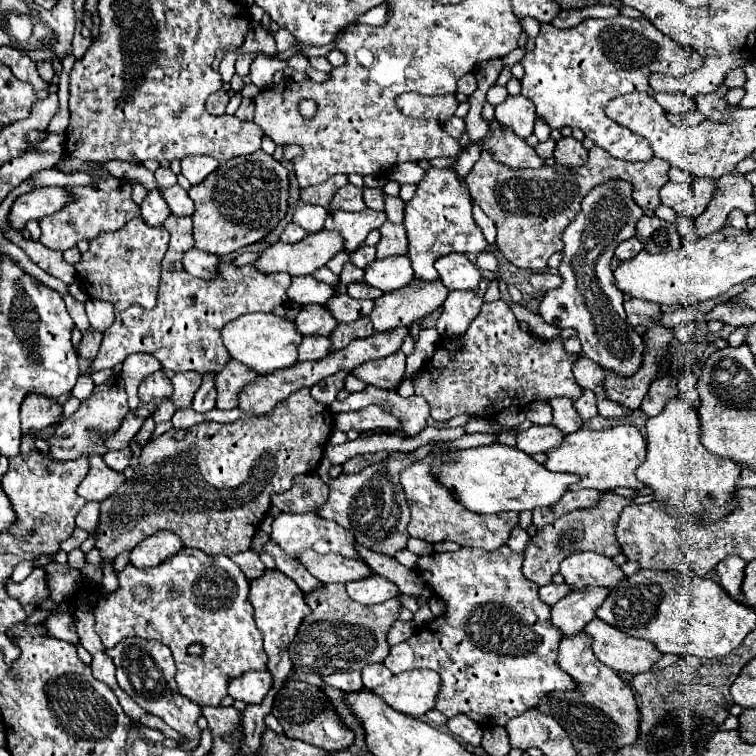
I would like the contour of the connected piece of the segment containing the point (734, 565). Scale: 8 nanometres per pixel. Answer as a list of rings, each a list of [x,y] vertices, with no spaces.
[[[728,556],[728,558],[724,558],[724,560],[716,566],[716,570],[714,570],[714,574],[716,574],[720,586],[722,586],[732,598],[740,598],[740,594],[742,594],[744,566],[746,566],[746,562],[740,560],[738,556]]]

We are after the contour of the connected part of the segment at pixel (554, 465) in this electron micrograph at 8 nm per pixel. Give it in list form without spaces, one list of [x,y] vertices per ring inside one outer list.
[[[612,426],[604,430],[580,428],[568,434],[556,450],[548,452],[546,468],[554,472],[574,472],[580,474],[580,488],[594,488],[610,492],[612,488],[642,488],[644,484],[636,478],[636,468],[646,458],[646,438],[634,426]]]

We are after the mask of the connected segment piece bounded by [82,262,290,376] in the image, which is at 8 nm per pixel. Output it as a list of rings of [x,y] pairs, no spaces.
[[[230,262],[220,264],[222,276],[218,280],[200,280],[182,272],[162,272],[158,302],[152,310],[140,306],[130,306],[116,314],[112,326],[104,332],[104,340],[96,360],[90,364],[84,376],[92,376],[104,368],[112,368],[128,354],[148,352],[152,354],[164,370],[172,372],[220,372],[224,362],[230,360],[228,350],[224,350],[220,330],[234,318],[248,312],[272,312],[274,306],[286,304],[286,290],[290,286],[290,274],[264,274],[252,266],[232,266]]]

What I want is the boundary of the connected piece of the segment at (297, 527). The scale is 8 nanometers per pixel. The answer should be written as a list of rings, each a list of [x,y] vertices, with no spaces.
[[[282,512],[272,522],[270,538],[272,538],[272,542],[276,542],[294,560],[298,560],[298,556],[304,550],[314,550],[318,554],[340,554],[340,556],[346,556],[346,558],[360,558],[360,554],[356,550],[356,538],[354,538],[352,530],[344,530],[342,526],[336,526],[336,522],[324,520],[324,518],[316,516],[316,514]]]

